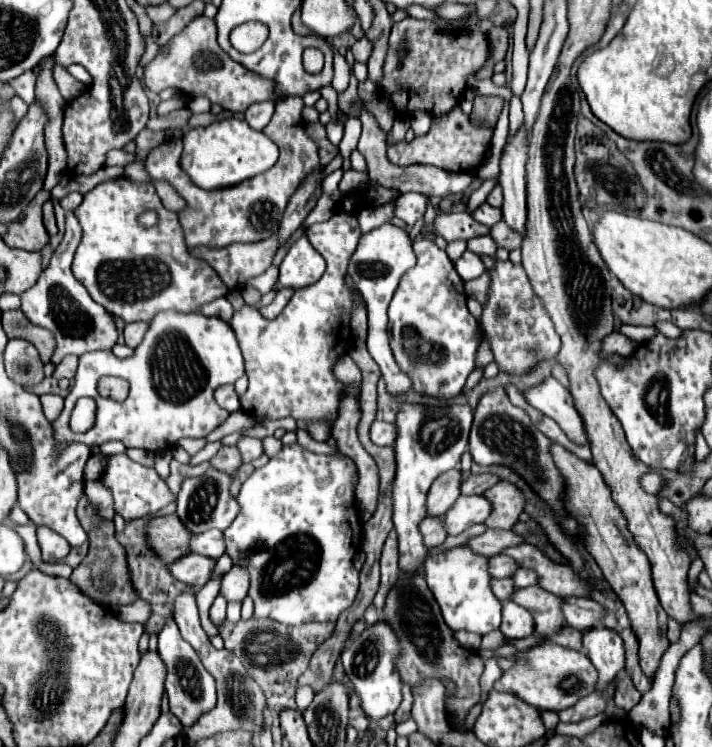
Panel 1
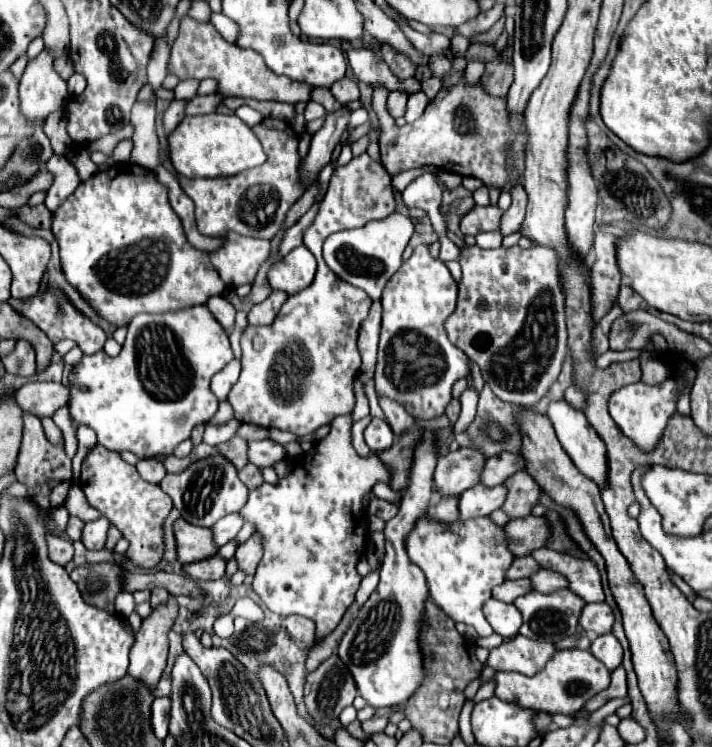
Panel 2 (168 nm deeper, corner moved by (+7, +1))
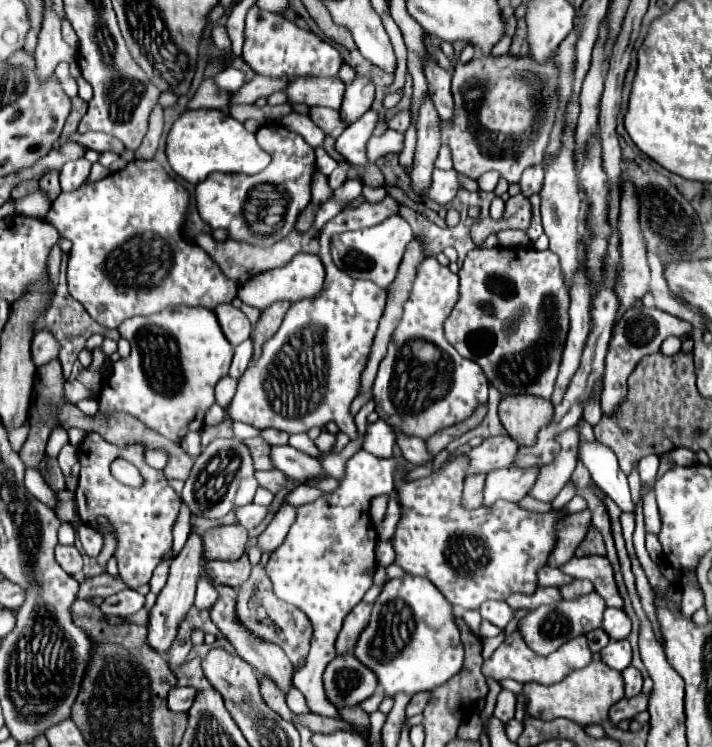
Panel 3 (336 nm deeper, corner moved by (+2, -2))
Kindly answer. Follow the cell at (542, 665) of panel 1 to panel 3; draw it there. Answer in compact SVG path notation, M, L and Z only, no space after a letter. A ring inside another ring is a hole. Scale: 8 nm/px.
M590 662L588 666L570 672L564 680L560 680L552 686L528 682L522 688L522 696L526 698L524 712L530 718L540 718L540 720L568 718L582 726L600 724L602 720L608 720L610 704L616 704L624 696L624 680L610 666L606 666L602 662Z

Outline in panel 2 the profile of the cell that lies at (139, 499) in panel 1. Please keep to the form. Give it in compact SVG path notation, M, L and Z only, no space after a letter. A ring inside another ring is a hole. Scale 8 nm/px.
M99 443L83 459L81 489L87 497L87 503L99 509L129 541L129 547L125 551L127 561L141 569L155 569L165 551L163 523L173 509L171 497L163 489L159 489L159 485L143 481L135 465L129 465Z

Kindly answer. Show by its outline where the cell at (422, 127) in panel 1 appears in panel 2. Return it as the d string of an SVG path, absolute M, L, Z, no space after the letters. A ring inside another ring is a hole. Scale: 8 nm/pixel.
M423 91L409 95L409 101L407 101L407 111L405 111L405 121L407 121L407 123L417 121L417 119L423 115L423 111L425 111L427 103L429 103L429 99L427 99L427 95L425 95Z

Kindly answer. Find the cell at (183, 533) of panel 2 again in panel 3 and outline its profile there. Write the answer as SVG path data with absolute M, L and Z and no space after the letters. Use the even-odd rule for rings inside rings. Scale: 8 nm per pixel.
M236 524L210 528L202 534L204 562L238 560L244 554L246 542L248 542L248 532L244 528L238 528Z

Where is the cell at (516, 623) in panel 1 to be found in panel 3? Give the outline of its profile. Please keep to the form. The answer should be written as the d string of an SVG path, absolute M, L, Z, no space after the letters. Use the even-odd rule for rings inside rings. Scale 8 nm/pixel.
M486 602L486 604L482 604L480 614L484 620L492 622L500 630L504 630L508 626L508 622L514 618L514 612L506 602Z

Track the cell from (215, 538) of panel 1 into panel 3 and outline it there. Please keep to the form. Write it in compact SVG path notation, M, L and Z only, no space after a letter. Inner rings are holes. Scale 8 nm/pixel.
M258 504L242 506L242 508L238 508L238 510L234 512L236 524L240 524L240 526L246 528L246 530L252 530L252 528L256 528L256 526L266 518L266 512L268 512L268 508L262 508L262 506L258 506Z

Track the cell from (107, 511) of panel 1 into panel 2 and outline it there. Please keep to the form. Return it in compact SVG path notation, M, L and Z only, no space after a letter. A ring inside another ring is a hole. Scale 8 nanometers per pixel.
M105 517L97 521L89 521L83 527L83 535L81 535L83 545L87 549L103 549L105 539L107 539L107 529L109 529L109 521Z

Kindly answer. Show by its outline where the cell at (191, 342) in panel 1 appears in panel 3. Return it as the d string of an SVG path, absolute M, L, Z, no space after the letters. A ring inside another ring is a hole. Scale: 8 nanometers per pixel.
M166 308L166 312L154 316L134 316L124 320L118 332L130 342L132 352L126 360L112 364L108 382L104 380L98 396L100 414L110 416L114 412L126 412L156 434L180 444L190 430L200 430L204 426L204 414L216 402L214 388L228 374L234 356L234 348L220 330L216 314L206 308Z

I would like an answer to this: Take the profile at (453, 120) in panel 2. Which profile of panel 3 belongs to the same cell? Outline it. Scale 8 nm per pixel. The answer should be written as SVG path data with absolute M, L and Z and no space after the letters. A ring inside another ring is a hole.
M482 56L474 58L468 64L458 62L452 74L452 96L454 96L454 118L450 122L440 120L442 126L442 144L448 146L454 170L476 180L488 170L500 174L500 178L508 180L508 184L518 184L522 172L530 166L542 164L544 150L550 138L550 128L554 122L554 68L550 68L550 60L538 68L530 64L530 60L518 56Z

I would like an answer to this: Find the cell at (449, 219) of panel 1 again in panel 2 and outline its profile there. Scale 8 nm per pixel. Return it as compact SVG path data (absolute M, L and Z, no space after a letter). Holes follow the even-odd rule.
M487 205L487 207L473 207L463 219L461 219L461 231L463 235L477 235L485 231L497 231L497 225L501 223L501 209Z

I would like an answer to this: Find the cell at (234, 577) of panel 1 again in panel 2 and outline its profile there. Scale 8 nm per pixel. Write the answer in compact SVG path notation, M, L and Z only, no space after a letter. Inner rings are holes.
M253 533L245 543L239 545L237 549L237 561L239 561L239 569L243 569L247 575L255 573L255 567L259 565L261 557L263 557L263 545L261 545L261 535Z

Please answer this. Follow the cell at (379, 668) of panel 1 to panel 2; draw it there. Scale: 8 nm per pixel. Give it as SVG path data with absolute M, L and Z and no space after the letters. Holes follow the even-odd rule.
M433 435L425 437L415 447L411 479L403 493L399 513L385 523L385 557L379 571L381 581L367 603L359 609L337 649L341 661L347 663L351 675L355 677L361 697L375 709L403 705L417 691L417 685L425 681L425 669L421 669L421 647L417 645L417 621L425 617L429 589L423 571L407 557L405 537L413 529L417 517L429 507L437 449L439 447L435 445Z

